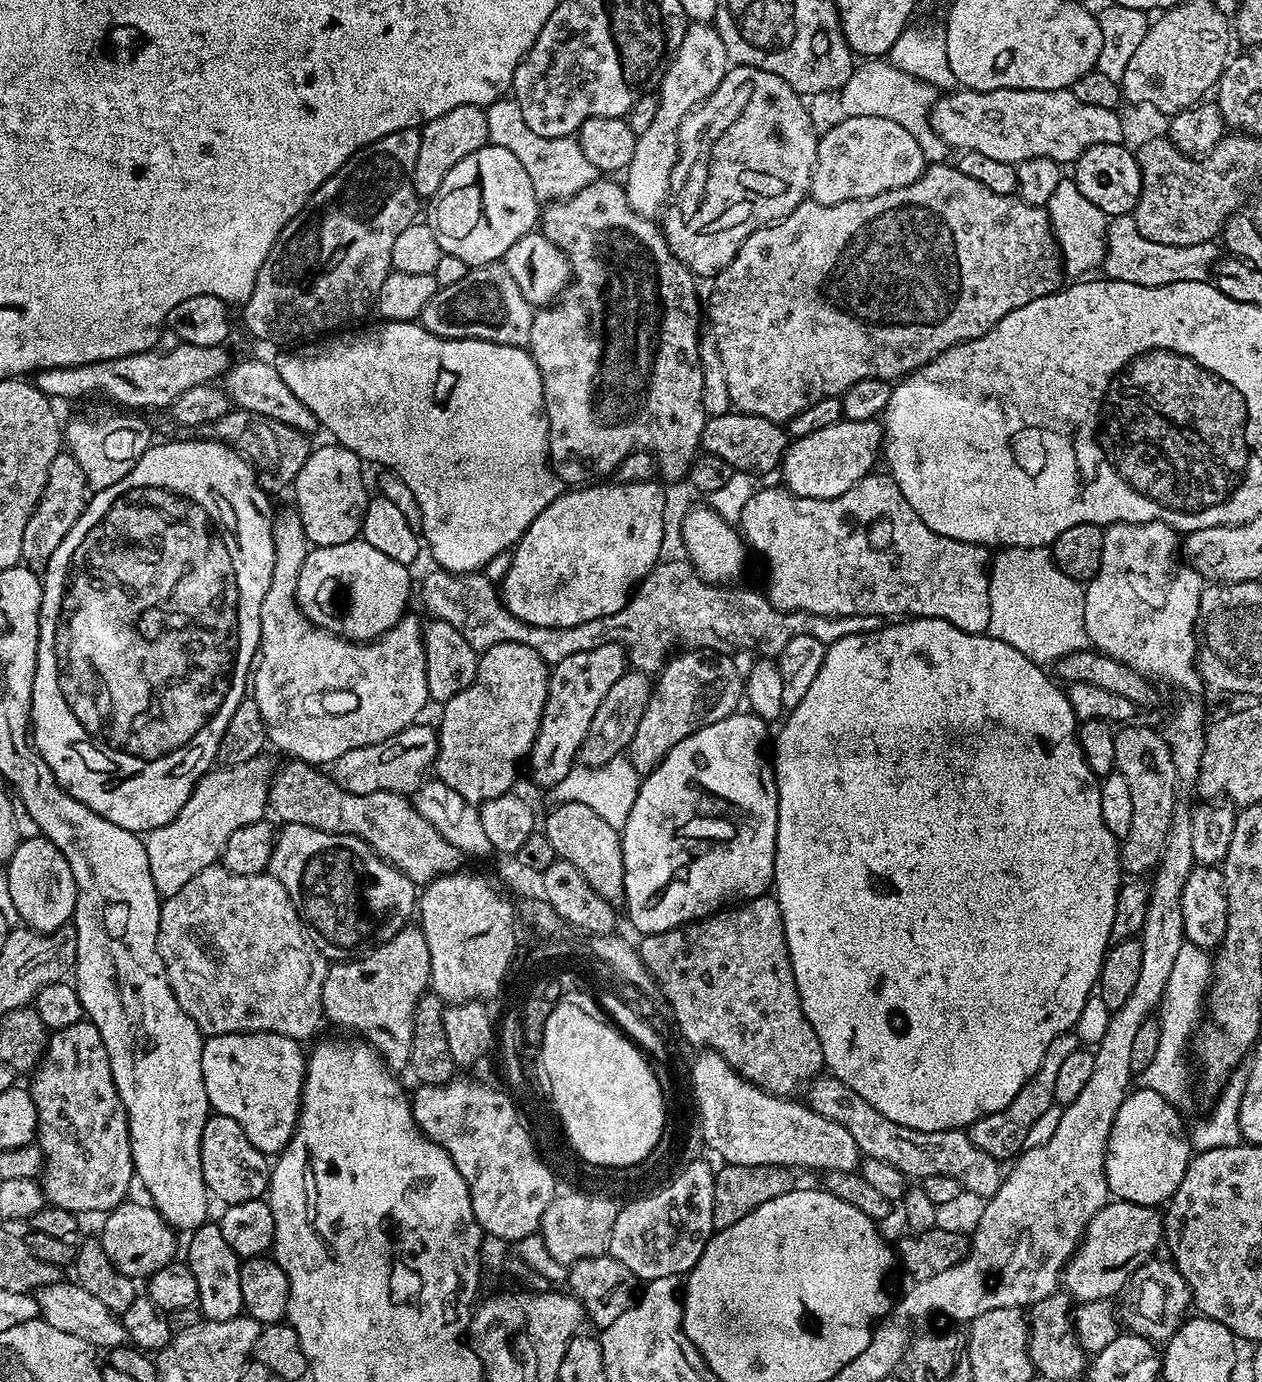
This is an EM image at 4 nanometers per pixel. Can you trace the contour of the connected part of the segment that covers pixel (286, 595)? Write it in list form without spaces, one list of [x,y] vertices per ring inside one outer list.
[[[294,510],[275,513],[272,534],[273,573],[270,574],[266,598],[262,598],[260,650],[250,680],[250,696],[258,702],[258,710],[262,710],[266,740],[271,747],[273,744],[281,748],[285,757],[293,760],[304,760],[313,766],[328,766],[332,761],[342,758],[346,750],[358,750],[362,746],[386,742],[386,738],[421,719],[420,711],[430,704],[424,630],[421,621],[416,621],[412,614],[406,614],[390,631],[383,632],[379,639],[357,642],[312,624],[296,605],[296,579],[310,550],[300,515]]]

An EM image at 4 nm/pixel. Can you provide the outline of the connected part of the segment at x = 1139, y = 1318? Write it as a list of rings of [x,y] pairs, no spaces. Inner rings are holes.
[[[1153,1258],[1147,1264],[1139,1265],[1118,1300],[1118,1316],[1123,1327],[1153,1342],[1167,1342],[1171,1339],[1193,1307],[1188,1280],[1182,1278],[1171,1259],[1160,1259]]]

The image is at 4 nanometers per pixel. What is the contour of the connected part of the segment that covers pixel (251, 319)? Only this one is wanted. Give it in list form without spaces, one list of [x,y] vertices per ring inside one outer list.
[[[420,128],[394,130],[394,134],[386,134],[386,138],[378,138],[374,143],[357,150],[330,179],[322,182],[322,186],[313,192],[308,204],[300,211],[300,215],[284,227],[282,234],[278,234],[266,262],[262,262],[262,270],[258,270],[258,278],[254,282],[254,290],[250,294],[250,298],[242,305],[244,324],[258,339],[273,340],[274,343],[280,344],[276,346],[292,346],[297,342],[304,342],[309,338],[320,338],[325,334],[335,333],[345,326],[355,325],[352,324],[355,320],[360,320],[368,311],[373,311],[378,294],[382,290],[382,282],[386,282],[389,272],[392,271],[390,250],[394,250],[394,242],[398,239],[398,234],[402,234],[402,230],[406,230],[406,226],[417,223],[418,220],[416,211],[419,210],[421,201],[414,190],[412,175],[414,174],[414,162],[418,162],[420,133]]]

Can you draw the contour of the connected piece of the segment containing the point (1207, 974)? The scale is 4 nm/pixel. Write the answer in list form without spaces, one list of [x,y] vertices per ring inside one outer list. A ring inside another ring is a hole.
[[[1184,943],[1182,950],[1174,958],[1174,971],[1170,974],[1170,982],[1166,982],[1164,997],[1160,999],[1158,1020],[1160,1023],[1160,1038],[1158,1040],[1158,1054],[1154,1054],[1151,1071],[1156,1072],[1156,1081],[1151,1081],[1150,1087],[1171,1104],[1183,1105],[1188,1096],[1188,1064],[1184,1061],[1190,1037],[1193,1035],[1193,1025],[1184,1024],[1195,1016],[1203,1015],[1206,1004],[1206,993],[1212,983],[1213,957],[1205,949]],[[1168,1008],[1180,1008],[1171,1012]]]

